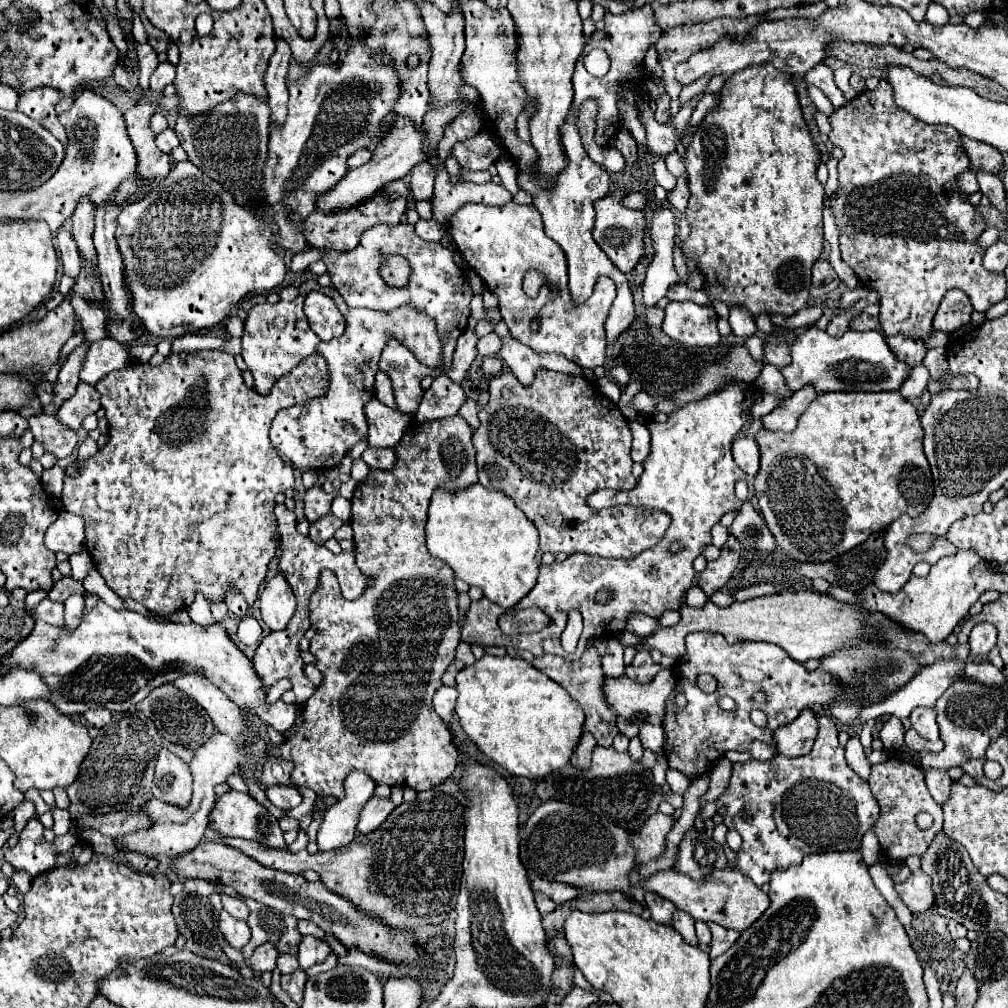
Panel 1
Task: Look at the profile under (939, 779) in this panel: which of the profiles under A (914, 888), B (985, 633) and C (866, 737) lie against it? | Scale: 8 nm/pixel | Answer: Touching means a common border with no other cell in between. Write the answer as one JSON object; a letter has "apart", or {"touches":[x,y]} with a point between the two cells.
{"A":"apart","B":"apart","C":"apart"}

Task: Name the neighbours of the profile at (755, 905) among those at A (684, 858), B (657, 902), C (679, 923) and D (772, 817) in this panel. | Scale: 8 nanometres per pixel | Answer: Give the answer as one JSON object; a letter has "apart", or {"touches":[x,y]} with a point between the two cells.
{"A":{"touches":[699,879]},"B":{"touches":[662,897]},"C":{"touches":[687,912]},"D":{"touches":[745,875]}}

